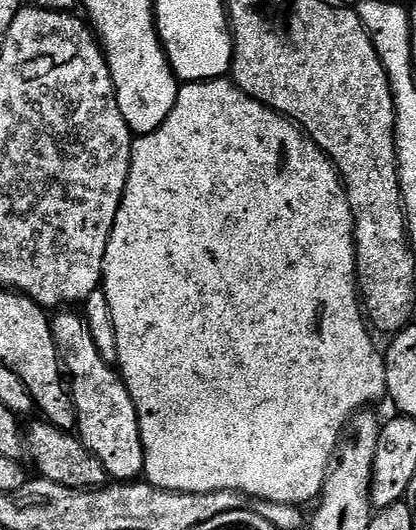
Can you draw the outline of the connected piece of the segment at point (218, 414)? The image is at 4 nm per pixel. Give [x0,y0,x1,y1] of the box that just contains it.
[101,79,387,507]

